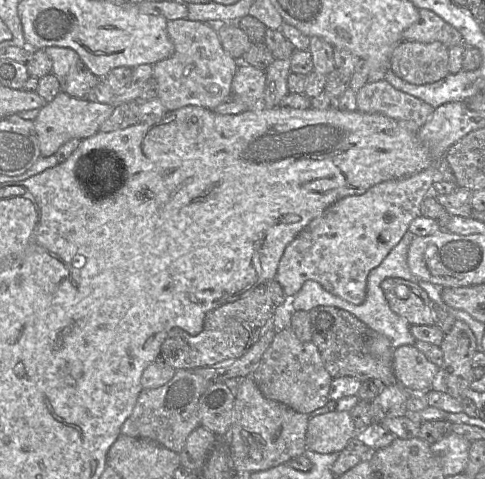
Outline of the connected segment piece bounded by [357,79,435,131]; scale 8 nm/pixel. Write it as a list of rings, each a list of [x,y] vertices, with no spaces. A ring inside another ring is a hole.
[[[385,79],[363,86],[357,93],[357,110],[378,113],[418,131],[435,108],[420,98],[394,88]]]

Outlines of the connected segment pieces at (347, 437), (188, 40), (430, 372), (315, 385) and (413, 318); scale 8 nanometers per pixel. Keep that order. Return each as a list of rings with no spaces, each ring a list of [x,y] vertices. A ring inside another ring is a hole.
[[[329,411],[309,419],[306,446],[321,454],[340,453],[354,437],[356,429],[350,412]]]
[[[178,19],[167,22],[167,34],[174,46],[173,53],[155,63],[152,74],[157,83],[157,98],[167,111],[185,106],[213,110],[232,95],[232,80],[239,61],[225,52],[217,31],[203,22]]]
[[[414,345],[394,348],[392,368],[398,383],[412,393],[424,394],[440,383],[441,368]]]
[[[291,327],[275,333],[250,377],[266,398],[283,403],[299,413],[310,414],[324,407],[330,400],[329,391],[333,378],[326,370],[317,346],[313,341],[300,341]]]
[[[387,278],[381,286],[391,310],[405,318],[410,325],[435,325],[434,303],[417,283],[402,278]]]

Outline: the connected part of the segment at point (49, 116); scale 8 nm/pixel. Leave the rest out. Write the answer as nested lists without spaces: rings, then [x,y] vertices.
[[[61,91],[55,98],[47,102],[40,110],[37,117],[33,120],[40,153],[42,157],[48,157],[67,141],[71,139],[85,139],[99,130],[101,124],[110,117],[114,109],[111,104],[90,102],[86,99],[78,99]]]

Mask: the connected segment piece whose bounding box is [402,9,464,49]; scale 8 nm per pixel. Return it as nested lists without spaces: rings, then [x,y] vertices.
[[[418,9],[419,20],[402,33],[403,40],[431,43],[439,41],[449,49],[462,44],[459,31],[429,9]]]

